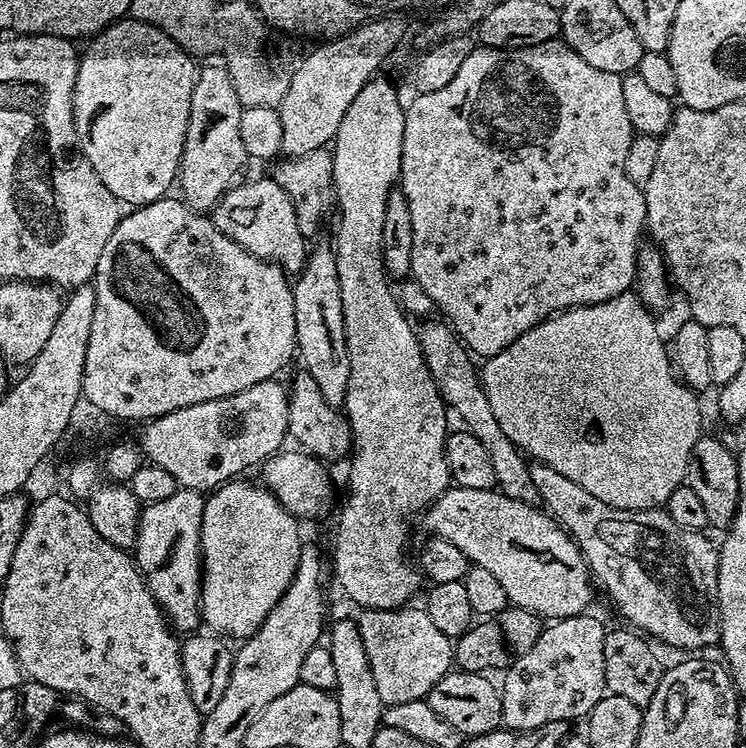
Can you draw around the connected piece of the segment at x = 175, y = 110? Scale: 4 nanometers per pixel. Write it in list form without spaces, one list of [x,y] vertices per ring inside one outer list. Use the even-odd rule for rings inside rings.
[[[121,18],[97,32],[95,36],[87,41],[88,49],[79,53],[78,59],[80,65],[74,82],[74,90],[72,91],[72,121],[76,127],[76,138],[80,146],[80,151],[90,162],[90,166],[94,170],[94,174],[98,174],[98,178],[102,178],[103,185],[110,190],[112,195],[116,196],[121,205],[139,206],[149,204],[155,200],[163,200],[169,195],[168,192],[178,180],[180,171],[180,155],[182,154],[182,146],[186,142],[186,126],[190,118],[190,94],[194,90],[194,82],[198,71],[198,64],[195,64],[193,57],[184,51],[184,47],[178,42],[174,42],[174,38],[167,36],[162,30],[158,30],[154,26],[150,26],[141,20],[133,20],[131,18]]]

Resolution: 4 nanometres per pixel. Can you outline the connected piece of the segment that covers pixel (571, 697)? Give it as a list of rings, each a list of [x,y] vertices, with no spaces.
[[[581,614],[578,616],[567,616],[561,620],[551,621],[551,623],[545,627],[544,633],[538,638],[538,642],[534,642],[534,646],[530,646],[530,650],[526,650],[526,654],[515,657],[515,659],[507,665],[506,671],[503,673],[503,675],[505,674],[504,684],[502,683],[502,691],[500,694],[502,698],[502,714],[504,715],[502,721],[503,727],[512,728],[515,732],[525,732],[531,728],[546,726],[546,722],[562,722],[563,720],[575,722],[579,716],[580,719],[587,717],[588,712],[594,710],[596,703],[606,694],[606,669],[604,668],[602,651],[606,624],[603,624],[598,617],[592,615],[593,614]]]

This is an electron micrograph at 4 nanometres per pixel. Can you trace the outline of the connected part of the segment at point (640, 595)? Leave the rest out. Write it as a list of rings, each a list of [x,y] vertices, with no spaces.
[[[539,462],[529,463],[528,477],[534,486],[534,490],[538,490],[540,495],[540,504],[546,509],[549,516],[575,540],[580,548],[584,560],[588,564],[589,573],[598,581],[602,587],[608,591],[613,602],[621,614],[625,616],[627,623],[633,629],[639,630],[641,633],[647,634],[653,641],[661,640],[664,644],[669,644],[672,648],[685,648],[685,653],[696,654],[699,648],[708,648],[719,645],[720,643],[720,607],[718,606],[718,558],[720,557],[717,545],[711,544],[707,540],[704,532],[695,532],[694,530],[686,530],[682,526],[678,526],[678,522],[674,522],[674,518],[670,518],[670,514],[663,507],[659,508],[643,508],[635,512],[634,510],[622,510],[610,506],[606,502],[602,502],[602,498],[594,498],[594,494],[590,494],[590,490],[582,490],[582,486],[578,486],[578,482],[566,478],[566,474],[558,474],[558,470],[554,470],[550,466]]]

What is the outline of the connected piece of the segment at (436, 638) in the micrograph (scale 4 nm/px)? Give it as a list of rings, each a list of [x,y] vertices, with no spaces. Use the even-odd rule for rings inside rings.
[[[405,606],[402,608],[365,608],[355,617],[358,630],[362,634],[362,646],[366,650],[366,662],[370,662],[370,674],[374,674],[374,686],[378,686],[381,705],[423,700],[428,691],[447,672],[454,668],[454,644],[449,636],[442,634],[434,626],[430,614],[423,607]]]

